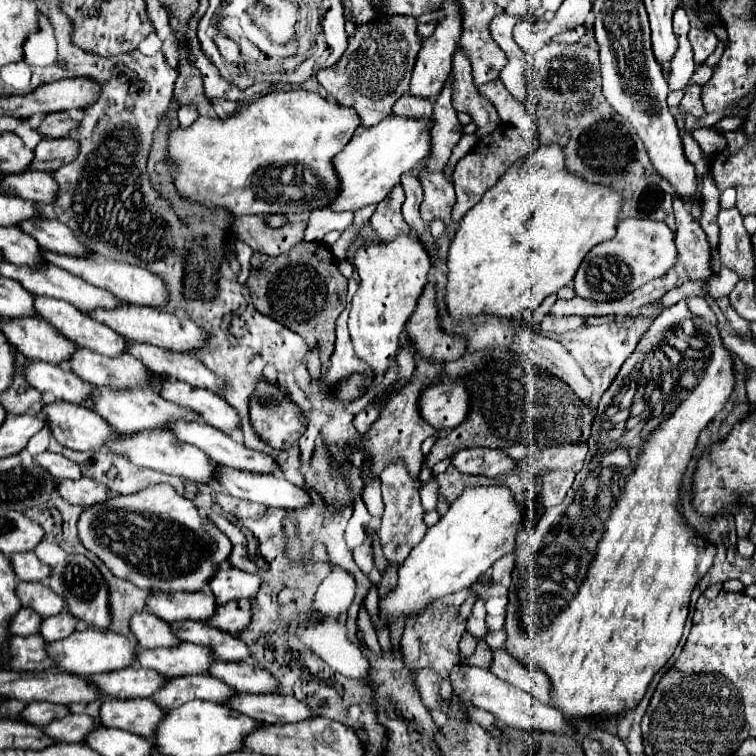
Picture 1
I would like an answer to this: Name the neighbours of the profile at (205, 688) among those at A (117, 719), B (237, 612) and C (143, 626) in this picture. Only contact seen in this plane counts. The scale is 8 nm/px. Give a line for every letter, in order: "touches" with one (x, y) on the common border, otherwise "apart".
A: touches (156, 704)
B: apart
C: apart

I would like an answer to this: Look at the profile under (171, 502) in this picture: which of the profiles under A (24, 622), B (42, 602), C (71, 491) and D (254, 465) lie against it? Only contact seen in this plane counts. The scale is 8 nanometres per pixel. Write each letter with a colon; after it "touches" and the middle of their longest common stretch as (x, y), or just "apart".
A: apart
B: apart
C: touches (97, 502)
D: apart

